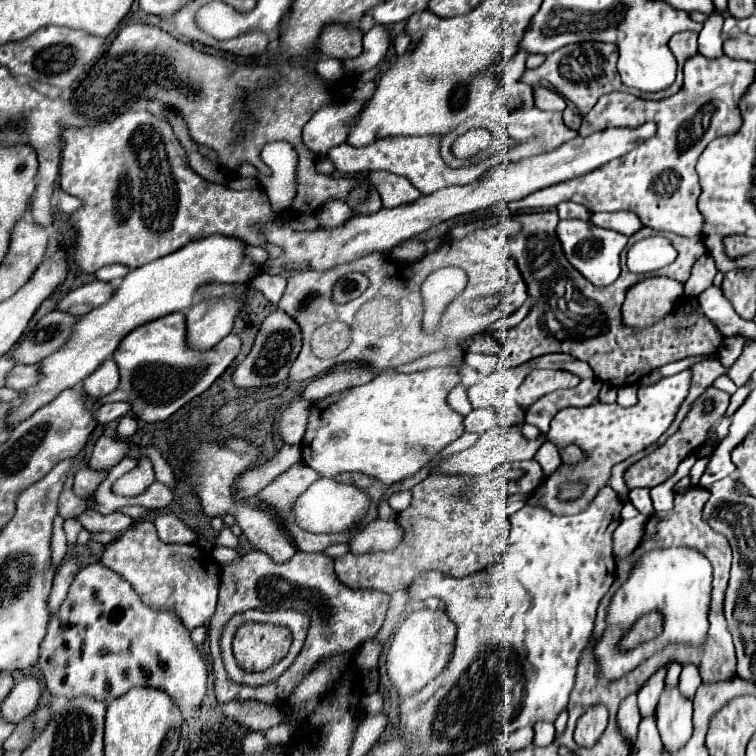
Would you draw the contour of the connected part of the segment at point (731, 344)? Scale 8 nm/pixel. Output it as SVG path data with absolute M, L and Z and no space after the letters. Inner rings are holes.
M740 335L729 337L727 340L723 338L718 353L720 354L720 362L724 367L730 367L736 361L746 341L747 339Z

